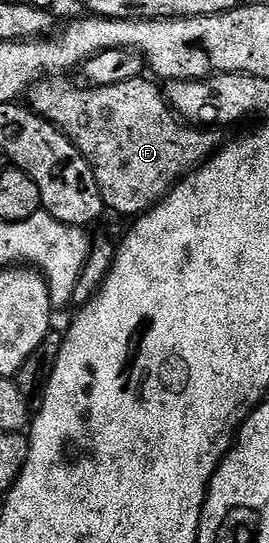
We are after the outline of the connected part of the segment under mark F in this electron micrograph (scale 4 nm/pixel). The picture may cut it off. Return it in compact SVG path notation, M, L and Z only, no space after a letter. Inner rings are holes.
M67 76L40 78L29 91L30 109L51 122L85 156L93 168L97 188L101 188L103 205L115 214L138 216L152 210L165 195L175 187L176 182L187 177L196 166L203 165L212 154L220 149L221 141L214 129L203 129L182 121L166 100L164 91L146 82L140 76L125 80L121 84L108 86L78 86Z

